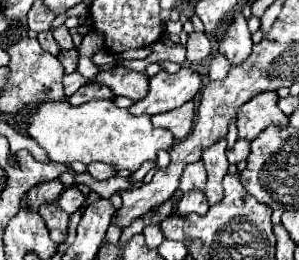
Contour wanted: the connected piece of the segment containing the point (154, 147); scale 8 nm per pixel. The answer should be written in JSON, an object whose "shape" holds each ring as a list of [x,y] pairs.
{"shape":[[[46,101],[30,111],[28,135],[58,163],[82,161],[84,165],[102,161],[118,169],[136,171],[144,161],[156,159],[160,149],[170,149],[174,137],[166,129],[154,129],[148,115],[134,117],[128,109],[116,107],[112,101],[88,101],[78,107],[64,101]]]}

